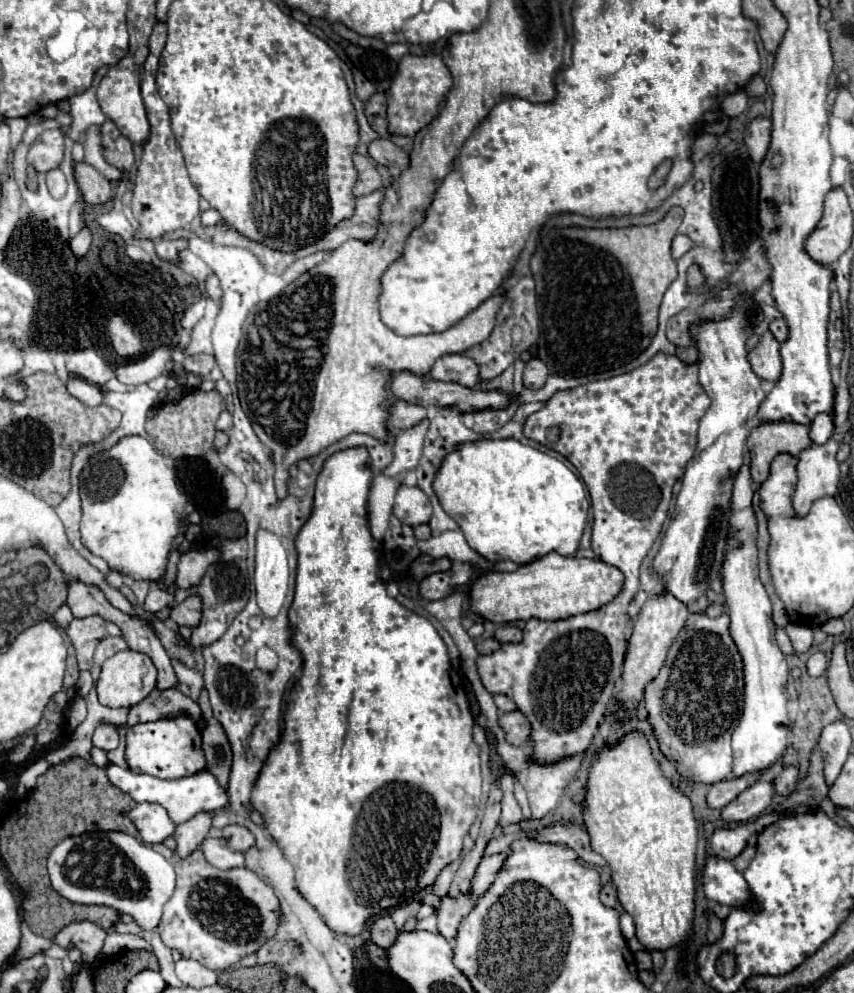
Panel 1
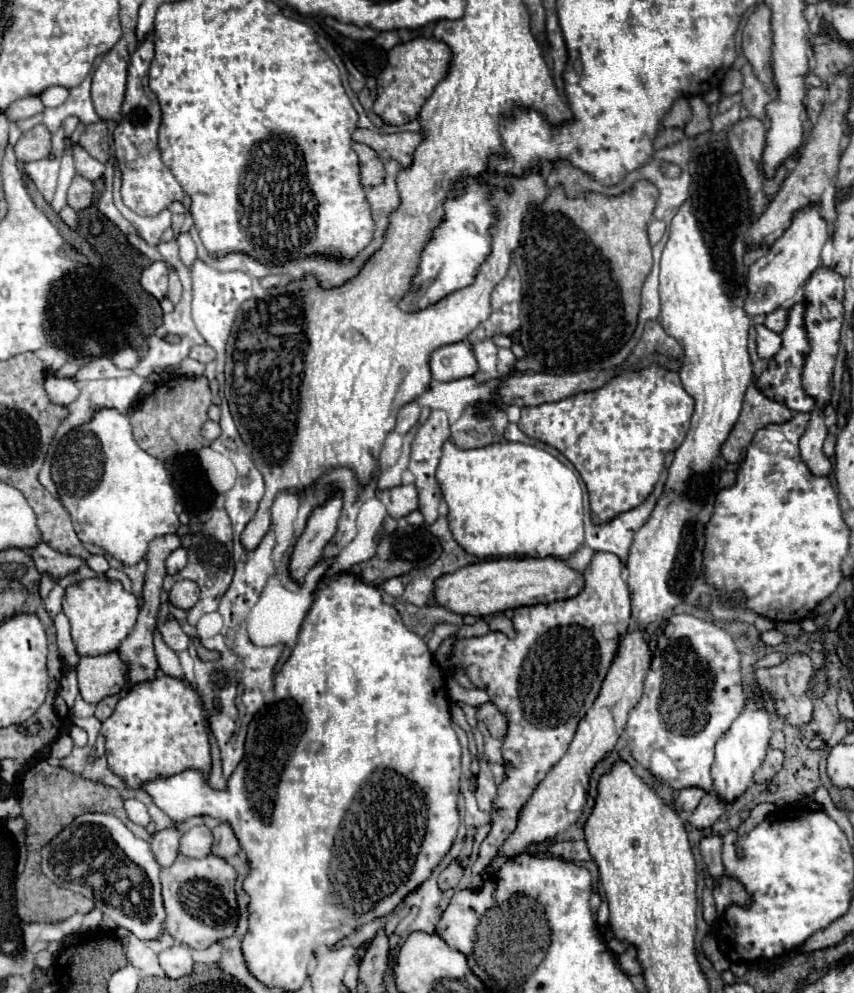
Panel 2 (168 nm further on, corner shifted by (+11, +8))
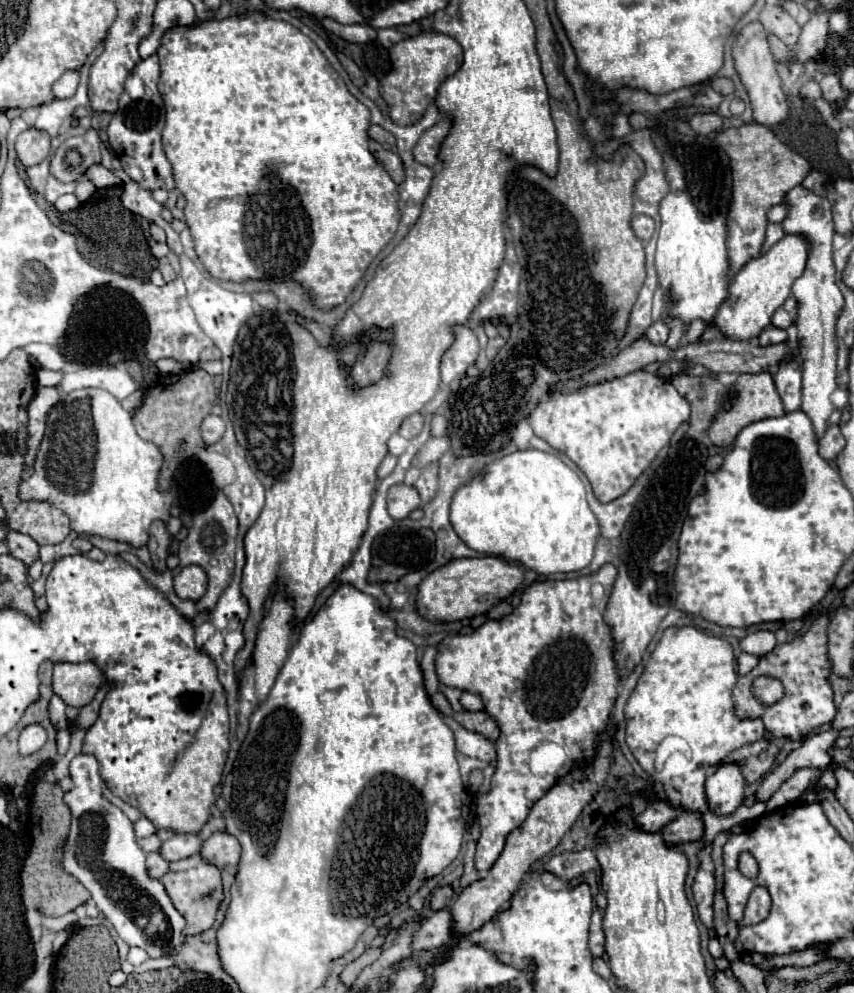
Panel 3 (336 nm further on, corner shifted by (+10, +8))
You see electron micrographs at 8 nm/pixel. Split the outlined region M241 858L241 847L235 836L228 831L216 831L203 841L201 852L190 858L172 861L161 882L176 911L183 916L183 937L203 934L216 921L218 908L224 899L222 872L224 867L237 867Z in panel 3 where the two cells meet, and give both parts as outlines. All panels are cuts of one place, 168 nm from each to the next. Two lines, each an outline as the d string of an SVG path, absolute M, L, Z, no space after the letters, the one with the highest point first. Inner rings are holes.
M216 831L203 841L199 854L218 868L237 867L241 858L241 847L235 836L228 831Z
M201 854L190 858L172 861L166 875L161 878L162 884L176 911L183 916L185 927L183 937L203 934L216 921L218 908L224 899L221 868L204 860Z

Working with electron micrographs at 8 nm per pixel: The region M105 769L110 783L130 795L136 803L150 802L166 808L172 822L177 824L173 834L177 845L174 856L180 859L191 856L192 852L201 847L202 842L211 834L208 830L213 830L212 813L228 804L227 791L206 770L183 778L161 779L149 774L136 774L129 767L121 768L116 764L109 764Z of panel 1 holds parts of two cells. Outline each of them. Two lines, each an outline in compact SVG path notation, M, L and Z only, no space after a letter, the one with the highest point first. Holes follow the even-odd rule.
M109 764L105 769L110 783L120 788L120 791L130 795L136 803L150 802L164 806L172 822L177 825L183 824L200 812L213 813L228 804L227 791L221 788L216 777L206 770L183 778L161 779L156 778L156 776L149 776L149 774L136 774L131 772L129 767L121 768L116 764Z
M200 812L183 824L176 825L173 834L177 845L174 856L180 859L191 856L192 852L201 847L207 836L210 836L211 832L208 830L213 830L211 812Z

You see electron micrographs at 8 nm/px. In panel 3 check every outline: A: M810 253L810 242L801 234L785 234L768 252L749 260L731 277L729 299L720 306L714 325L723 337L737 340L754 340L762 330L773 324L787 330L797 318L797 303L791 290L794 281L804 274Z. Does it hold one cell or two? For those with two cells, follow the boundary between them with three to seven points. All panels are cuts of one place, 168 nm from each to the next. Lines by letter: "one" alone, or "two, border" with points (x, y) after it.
A: two, border (790, 294), (773, 312), (770, 319), (771, 323)

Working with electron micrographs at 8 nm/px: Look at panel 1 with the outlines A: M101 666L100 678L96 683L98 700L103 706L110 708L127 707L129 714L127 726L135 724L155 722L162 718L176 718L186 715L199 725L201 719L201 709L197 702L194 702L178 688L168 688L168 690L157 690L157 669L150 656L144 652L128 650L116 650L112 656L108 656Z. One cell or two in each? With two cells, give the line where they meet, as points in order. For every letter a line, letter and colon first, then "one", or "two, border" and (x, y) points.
A: two, border (156, 689), (154, 688), (129, 708)

